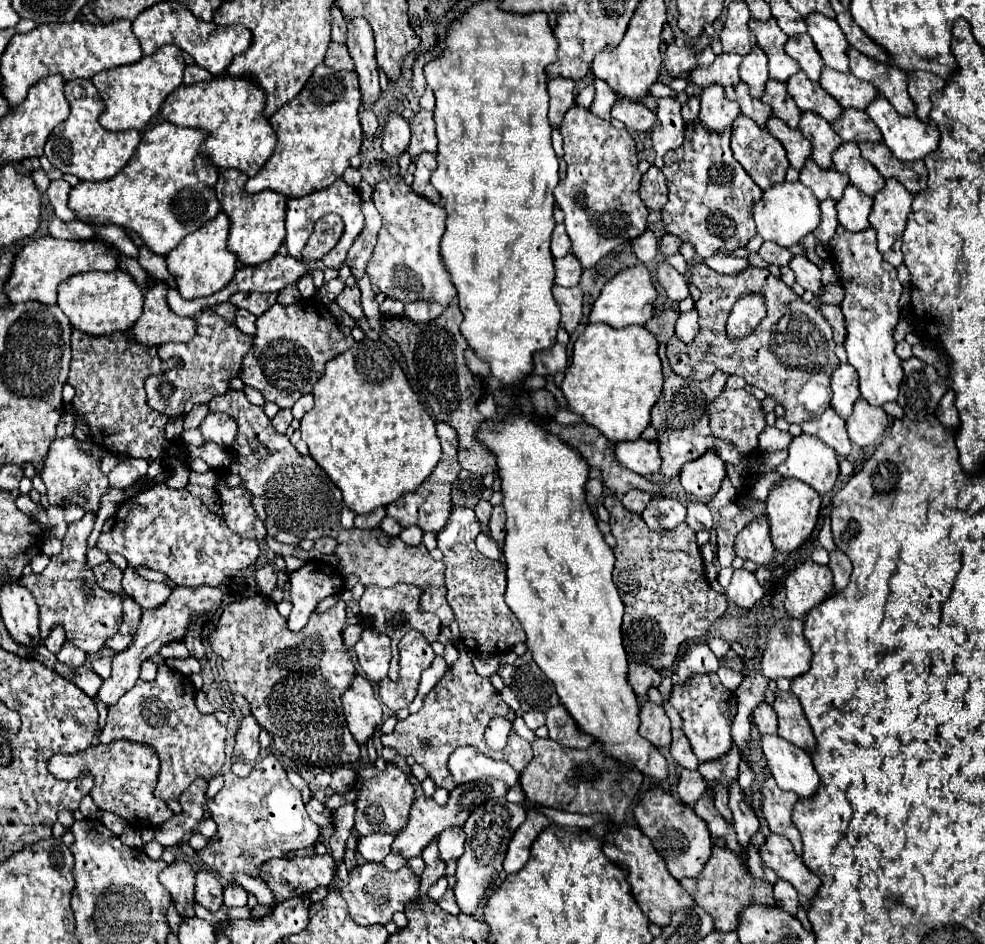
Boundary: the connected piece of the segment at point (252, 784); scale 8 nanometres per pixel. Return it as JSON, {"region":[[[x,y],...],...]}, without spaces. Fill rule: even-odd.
{"region":[[[275,756],[257,762],[247,778],[227,772],[223,790],[209,798],[207,808],[217,824],[217,834],[197,856],[209,868],[217,868],[221,882],[227,886],[239,886],[231,878],[235,872],[259,878],[261,864],[267,864],[271,858],[289,858],[291,852],[309,848],[321,834],[321,828],[309,818],[305,804],[299,802],[299,794],[293,796],[293,784],[287,780],[287,772]]]}

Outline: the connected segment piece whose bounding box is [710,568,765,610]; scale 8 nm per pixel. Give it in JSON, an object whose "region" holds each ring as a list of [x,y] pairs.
{"region":[[[743,568],[733,572],[731,584],[723,592],[721,592],[721,585],[717,580],[713,580],[710,584],[713,590],[719,594],[723,594],[727,600],[731,600],[733,604],[737,604],[743,610],[751,610],[765,596],[765,590],[757,584],[755,574],[747,572]]]}

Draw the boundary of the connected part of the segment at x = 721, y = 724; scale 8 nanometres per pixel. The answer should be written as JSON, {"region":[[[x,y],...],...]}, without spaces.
{"region":[[[715,674],[693,676],[685,686],[673,686],[671,706],[683,718],[683,732],[691,742],[691,748],[699,762],[709,762],[725,756],[733,746],[731,740],[731,722],[737,712],[735,694],[729,692]]]}

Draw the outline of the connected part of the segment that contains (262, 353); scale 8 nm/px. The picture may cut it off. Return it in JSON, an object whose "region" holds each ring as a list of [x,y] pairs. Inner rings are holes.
{"region":[[[299,300],[291,306],[275,304],[265,314],[257,318],[257,334],[251,352],[243,360],[241,380],[245,380],[247,386],[259,390],[267,402],[275,402],[279,408],[291,408],[301,396],[309,394],[313,390],[313,384],[323,376],[325,362],[339,356],[341,352],[349,350],[353,346],[353,338],[339,332],[337,320],[325,310],[325,306],[317,300]]]}

